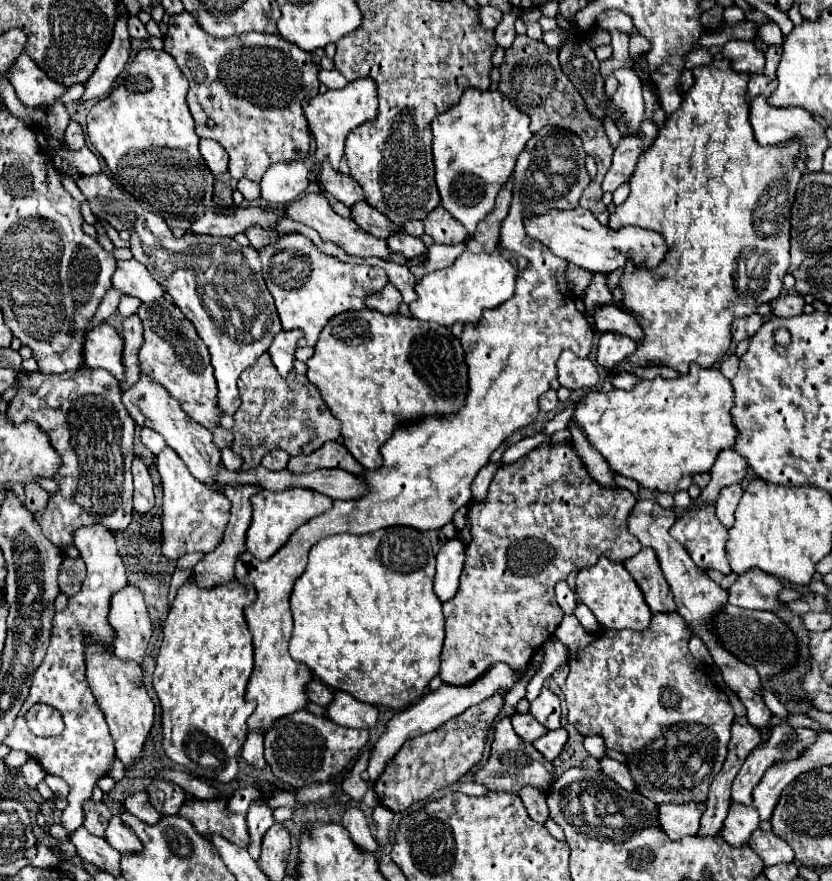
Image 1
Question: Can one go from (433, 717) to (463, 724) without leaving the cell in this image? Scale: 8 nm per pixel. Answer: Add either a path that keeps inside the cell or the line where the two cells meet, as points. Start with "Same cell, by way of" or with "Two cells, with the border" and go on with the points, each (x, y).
Two cells, with the border (415, 738), (427, 732), (437, 730), (447, 720), (455, 718), (456, 715), (463, 714), (465, 710), (469, 709), (469, 706), (474, 706), (480, 702)

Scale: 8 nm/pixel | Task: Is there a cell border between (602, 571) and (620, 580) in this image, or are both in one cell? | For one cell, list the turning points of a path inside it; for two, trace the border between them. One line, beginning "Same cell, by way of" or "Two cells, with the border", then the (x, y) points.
Same cell, by way of (604, 584)

